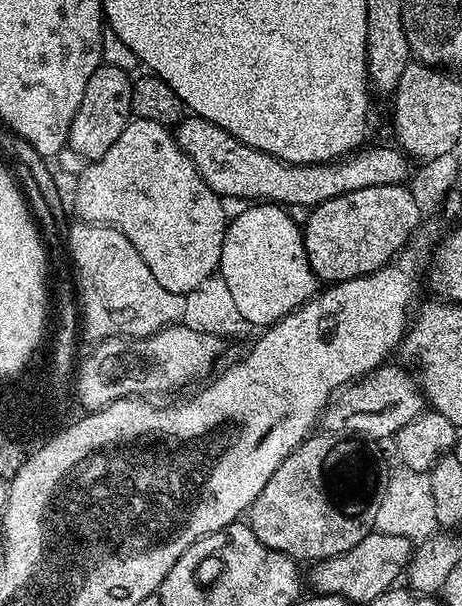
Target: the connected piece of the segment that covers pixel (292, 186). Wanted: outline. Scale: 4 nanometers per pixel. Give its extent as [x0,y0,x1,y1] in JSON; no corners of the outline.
[174,117,413,208]

